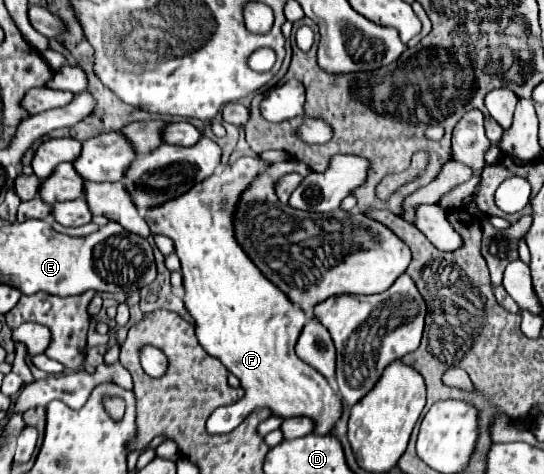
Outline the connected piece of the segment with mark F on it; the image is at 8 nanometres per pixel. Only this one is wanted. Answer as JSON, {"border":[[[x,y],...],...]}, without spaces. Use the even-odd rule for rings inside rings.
{"border":[[[243,157],[237,159],[233,165],[227,165],[221,173],[211,175],[203,183],[189,189],[189,193],[177,197],[177,201],[169,201],[169,205],[161,205],[161,209],[153,209],[153,213],[145,213],[145,221],[151,229],[151,233],[161,233],[169,237],[175,245],[175,253],[181,261],[181,275],[183,275],[183,289],[185,289],[185,309],[195,321],[195,335],[199,345],[213,357],[217,357],[229,373],[233,373],[245,391],[245,397],[239,399],[233,405],[215,409],[213,415],[207,419],[207,431],[209,433],[229,433],[233,431],[247,415],[251,415],[255,409],[269,409],[273,417],[291,419],[291,417],[309,417],[313,419],[313,433],[317,435],[329,435],[335,425],[339,423],[343,415],[343,401],[341,397],[331,389],[325,377],[317,373],[311,365],[301,361],[295,353],[295,343],[309,321],[309,315],[293,305],[281,289],[273,287],[273,283],[245,257],[243,249],[237,247],[237,241],[233,241],[233,225],[231,215],[237,205],[237,197],[241,195],[241,189],[257,177],[261,169],[265,169],[265,161]]]}

